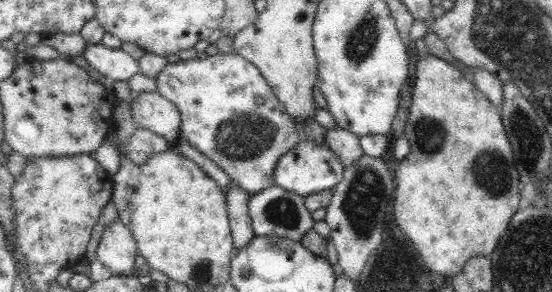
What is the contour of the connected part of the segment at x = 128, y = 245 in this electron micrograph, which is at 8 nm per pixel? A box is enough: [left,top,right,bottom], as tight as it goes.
[98,220,140,276]

